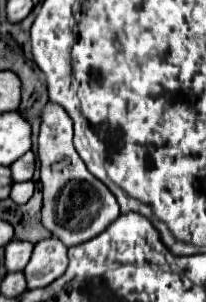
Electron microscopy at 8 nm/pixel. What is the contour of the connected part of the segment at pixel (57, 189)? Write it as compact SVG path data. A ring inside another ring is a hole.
M49 102L43 110L39 158L43 182L43 226L53 236L61 238L65 246L77 246L95 238L119 216L119 204L115 202L115 196L87 170L73 146L73 120L61 106L53 102Z

